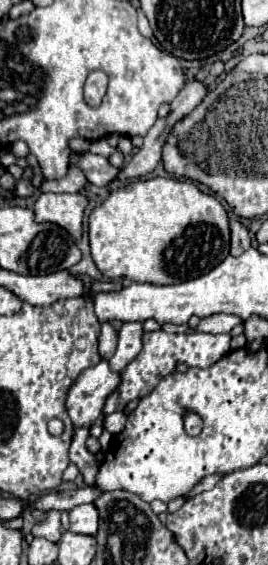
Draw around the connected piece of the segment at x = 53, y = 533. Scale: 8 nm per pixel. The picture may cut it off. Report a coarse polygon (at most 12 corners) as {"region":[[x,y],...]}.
{"region":[[50,512],[36,522],[32,536],[54,544],[62,536],[60,512]]}

